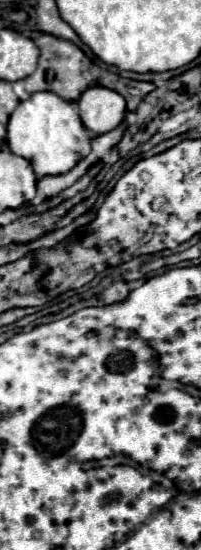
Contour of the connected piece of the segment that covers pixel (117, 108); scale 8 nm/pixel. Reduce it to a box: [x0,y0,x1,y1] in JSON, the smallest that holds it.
[77,86,125,134]

